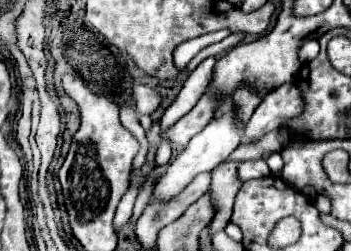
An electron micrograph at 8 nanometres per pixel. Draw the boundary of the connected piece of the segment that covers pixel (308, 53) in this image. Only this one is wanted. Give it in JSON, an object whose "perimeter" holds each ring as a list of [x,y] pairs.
{"perimeter":[[[316,38],[306,40],[304,46],[302,46],[300,52],[298,52],[300,62],[302,64],[310,62],[310,60],[313,60],[318,56],[318,50],[320,50],[320,46],[318,46],[318,40],[316,40]]]}

